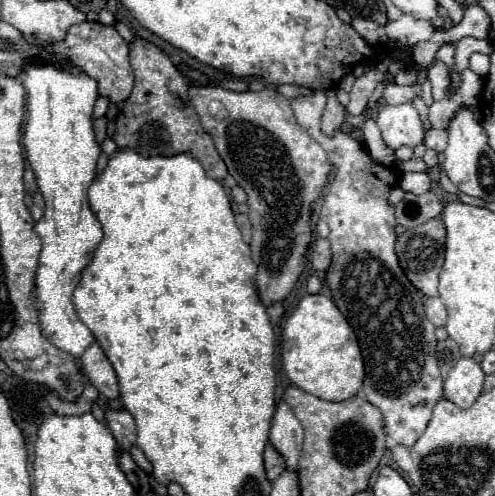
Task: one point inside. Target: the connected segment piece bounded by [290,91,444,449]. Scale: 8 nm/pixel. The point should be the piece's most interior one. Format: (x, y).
(386, 311)

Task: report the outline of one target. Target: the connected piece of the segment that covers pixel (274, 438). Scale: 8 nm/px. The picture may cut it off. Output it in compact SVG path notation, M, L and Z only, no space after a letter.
M278 401L278 411L272 419L272 429L270 429L270 443L284 453L284 459L288 461L288 469L296 469L298 455L302 451L302 439L304 439L304 429L302 423L296 419L292 409L286 405L286 401Z

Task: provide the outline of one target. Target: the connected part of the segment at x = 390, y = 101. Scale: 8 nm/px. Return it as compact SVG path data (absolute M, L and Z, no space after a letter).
M388 85L382 93L382 101L386 105L402 105L402 103L410 103L416 95L420 95L422 87L420 85L412 85L412 87L402 87L402 85Z

